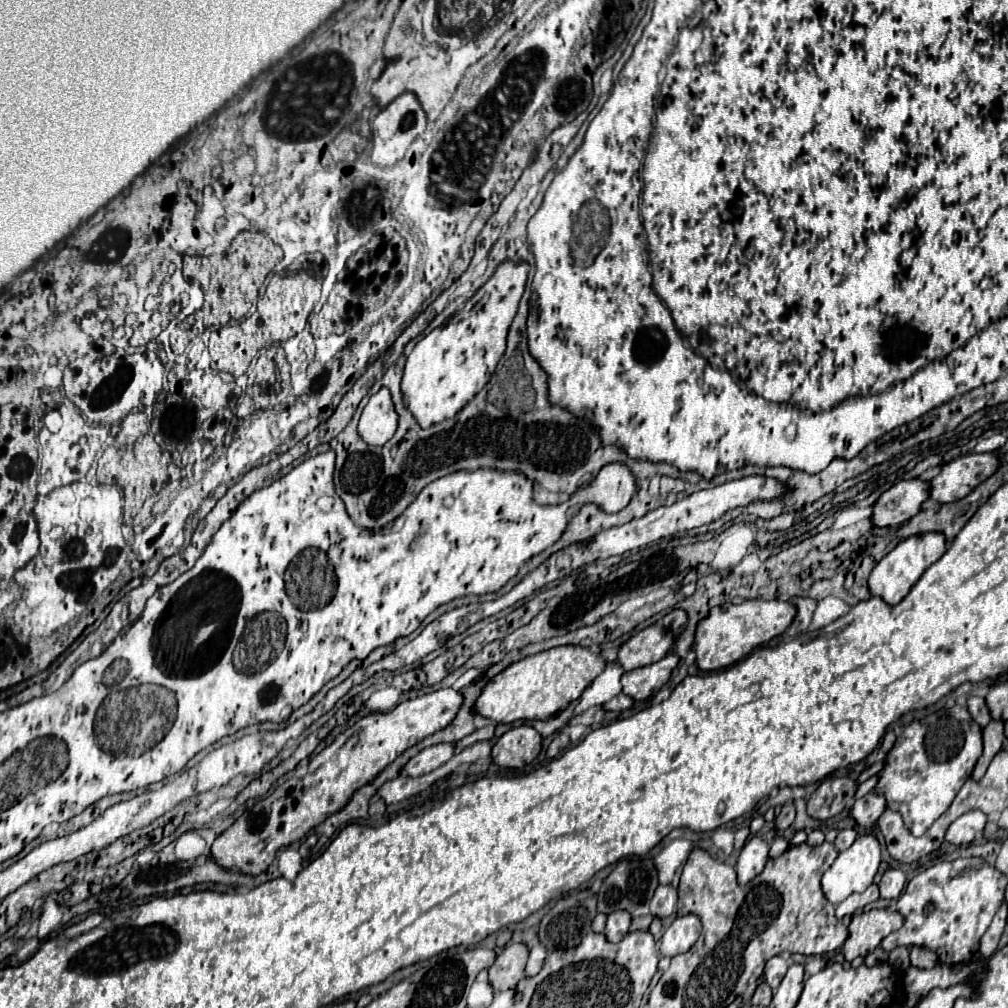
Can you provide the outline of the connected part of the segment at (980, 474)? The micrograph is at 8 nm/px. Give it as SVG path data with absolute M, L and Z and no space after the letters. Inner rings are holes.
M966 454L942 464L938 476L930 480L930 500L938 504L954 502L968 496L980 482L990 478L998 468L996 454Z

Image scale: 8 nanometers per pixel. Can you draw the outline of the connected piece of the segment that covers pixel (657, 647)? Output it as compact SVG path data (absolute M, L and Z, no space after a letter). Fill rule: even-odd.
M654 624L644 628L642 632L630 636L618 650L616 664L624 670L634 670L640 666L648 666L658 662L672 650L674 636L666 632L662 626Z

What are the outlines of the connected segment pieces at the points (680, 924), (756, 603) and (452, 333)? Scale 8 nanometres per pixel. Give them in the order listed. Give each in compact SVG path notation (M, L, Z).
M684 914L676 916L674 922L668 926L668 930L660 938L660 952L662 956L676 956L682 952L688 952L694 942L698 940L702 930L700 918L696 914Z
M744 600L740 604L722 604L710 610L696 626L694 634L694 652L696 664L704 672L722 670L740 658L748 656L760 644L782 634L796 614L796 606L780 600Z
M504 260L460 312L416 344L406 360L402 392L406 406L422 428L454 416L486 386L506 350L506 334L524 294L528 270L526 260Z

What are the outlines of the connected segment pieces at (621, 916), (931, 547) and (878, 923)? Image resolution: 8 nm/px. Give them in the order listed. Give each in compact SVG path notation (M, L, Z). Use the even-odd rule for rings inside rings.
M618 910L608 914L608 922L606 922L606 938L610 942L618 942L624 938L624 934L630 930L630 914L626 910Z
M928 532L928 534L910 536L910 538L902 540L892 552L888 552L874 566L870 580L868 580L870 592L874 596L880 596L882 600L886 600L888 604L898 604L910 592L910 588L918 582L918 578L926 572L926 568L930 568L936 560L940 560L944 552L946 552L946 538L942 532Z
M892 908L856 914L848 926L848 938L842 946L844 960L852 962L858 956L864 958L868 952L880 946L884 936L898 930L902 924L902 916Z

